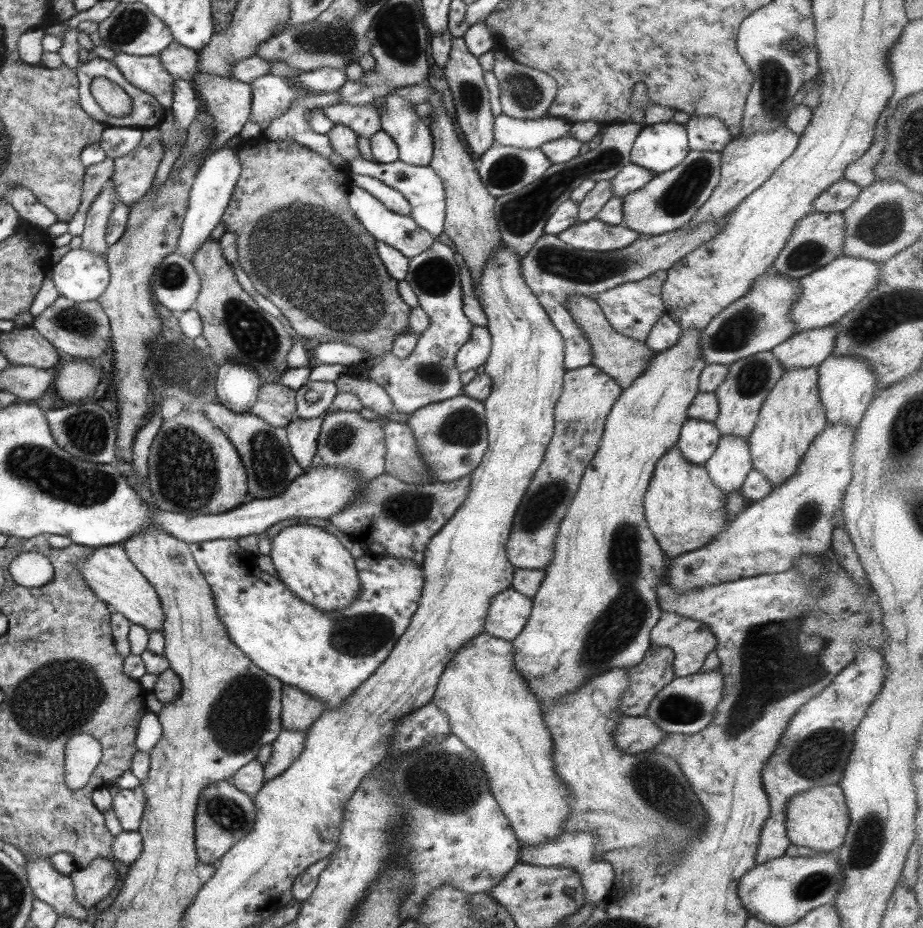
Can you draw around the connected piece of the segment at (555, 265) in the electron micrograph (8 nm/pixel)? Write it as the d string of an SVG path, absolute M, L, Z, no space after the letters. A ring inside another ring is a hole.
M730 212L723 213L719 218L699 223L690 229L677 229L652 237L639 236L625 248L605 252L576 250L561 242L556 235L541 235L519 262L521 278L547 313L553 328L563 338L564 370L575 370L591 365L591 361L590 344L581 333L581 329L573 323L573 318L564 309L562 302L565 302L571 294L582 294L589 298L625 282L641 281L658 271L667 271L673 264L687 257L692 250L717 236L729 217Z

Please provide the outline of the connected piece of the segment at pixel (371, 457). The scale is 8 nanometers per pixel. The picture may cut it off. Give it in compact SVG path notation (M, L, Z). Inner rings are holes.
M333 411L330 413L325 413L323 415L320 431L318 432L317 439L317 450L313 460L311 461L310 467L312 466L333 466L333 465L343 465L352 471L355 471L357 476L357 481L367 481L380 476L384 472L384 456L386 453L385 439L384 439L384 428L382 424L375 421L365 420L359 411L347 412L347 411Z

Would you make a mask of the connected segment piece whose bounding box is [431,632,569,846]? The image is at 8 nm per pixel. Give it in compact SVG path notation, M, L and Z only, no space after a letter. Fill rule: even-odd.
M485 632L470 638L446 662L431 702L445 714L450 733L481 761L493 800L509 821L520 846L541 844L563 832L560 824L569 814L568 788L553 773L553 743L541 718L540 703L514 665L512 641Z

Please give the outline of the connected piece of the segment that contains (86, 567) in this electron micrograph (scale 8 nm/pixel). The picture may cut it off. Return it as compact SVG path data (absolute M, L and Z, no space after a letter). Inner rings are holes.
M121 545L101 546L92 554L76 562L78 571L87 586L115 612L123 618L149 630L162 631L164 614L155 589L145 577L131 564Z

